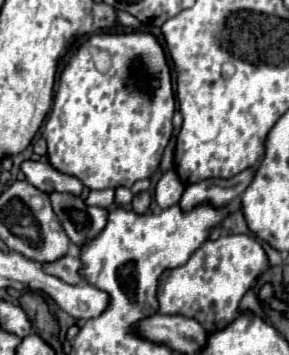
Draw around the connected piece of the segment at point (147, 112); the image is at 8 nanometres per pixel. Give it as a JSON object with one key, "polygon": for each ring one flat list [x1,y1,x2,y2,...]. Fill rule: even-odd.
{"polygon":[[134,31,134,33,96,33,96,35,88,37,74,51,74,55,70,57,70,61,64,65,64,69,60,73,58,89,56,89,56,95,54,95,54,105,52,105,52,109,50,109,48,117,46,117,46,123,44,123,44,139,48,143,48,159,58,171,62,171,66,175,72,175,72,177,78,177,90,189,132,187,136,181,148,179,158,169,164,147,168,145,168,139,172,135,172,115,174,115,174,111,176,111,176,101,174,101,174,89,172,89,172,73,170,73,170,65,168,65,168,59,166,59,166,53,164,53,160,41,152,33,144,33,144,31],[94,49,106,51,110,55,110,67,108,67,106,73,98,71,98,67,94,63,94,57,92,57]]}

